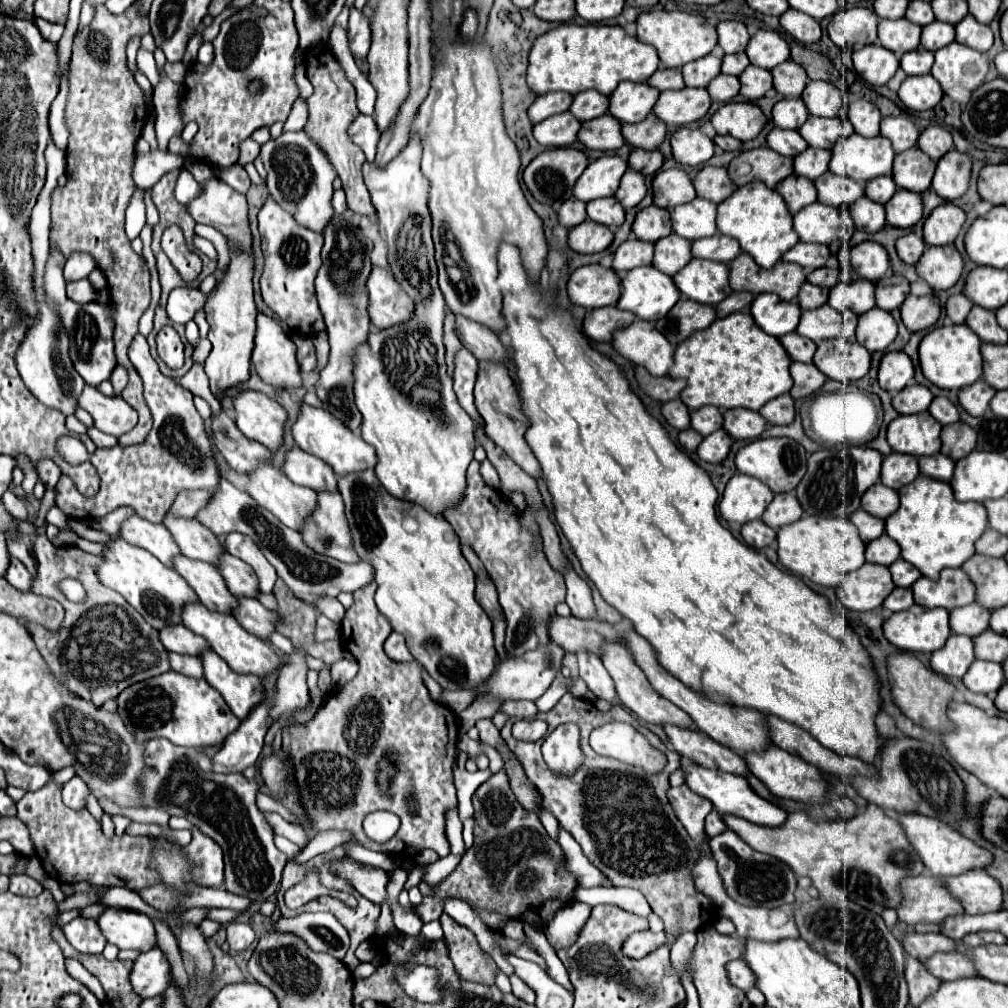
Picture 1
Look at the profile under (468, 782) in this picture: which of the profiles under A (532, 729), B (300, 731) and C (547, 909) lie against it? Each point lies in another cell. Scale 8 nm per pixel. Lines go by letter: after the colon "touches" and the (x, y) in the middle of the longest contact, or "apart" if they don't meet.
A: apart
B: touches (453, 779)
C: touches (474, 793)

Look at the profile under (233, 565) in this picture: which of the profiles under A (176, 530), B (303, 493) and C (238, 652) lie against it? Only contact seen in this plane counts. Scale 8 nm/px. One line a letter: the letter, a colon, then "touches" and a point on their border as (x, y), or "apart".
A: touches (218, 557)
B: apart
C: apart

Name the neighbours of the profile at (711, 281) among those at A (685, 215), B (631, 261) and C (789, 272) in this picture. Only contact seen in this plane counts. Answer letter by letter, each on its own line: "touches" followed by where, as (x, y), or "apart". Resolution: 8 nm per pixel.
A: apart
B: apart
C: touches (728, 279)

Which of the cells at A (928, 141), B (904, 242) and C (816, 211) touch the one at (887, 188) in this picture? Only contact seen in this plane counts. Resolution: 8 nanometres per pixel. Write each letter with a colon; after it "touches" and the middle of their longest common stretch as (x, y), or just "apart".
A: apart
B: apart
C: apart

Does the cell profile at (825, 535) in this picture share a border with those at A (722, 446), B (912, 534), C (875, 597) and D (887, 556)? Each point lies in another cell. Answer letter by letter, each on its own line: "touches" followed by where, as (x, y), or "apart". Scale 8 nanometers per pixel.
A: apart
B: apart
C: touches (850, 572)
D: touches (863, 553)

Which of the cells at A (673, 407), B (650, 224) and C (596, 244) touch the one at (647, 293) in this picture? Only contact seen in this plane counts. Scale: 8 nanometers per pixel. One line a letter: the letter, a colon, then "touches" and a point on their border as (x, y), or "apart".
A: apart
B: apart
C: apart

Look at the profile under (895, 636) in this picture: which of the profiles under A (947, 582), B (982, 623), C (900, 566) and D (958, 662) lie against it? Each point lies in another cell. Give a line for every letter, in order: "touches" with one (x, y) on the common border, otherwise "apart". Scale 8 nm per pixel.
A: touches (932, 607)
B: touches (948, 623)
C: apart
D: touches (942, 645)

